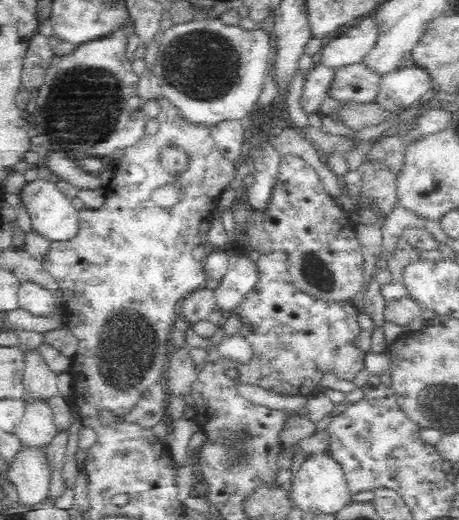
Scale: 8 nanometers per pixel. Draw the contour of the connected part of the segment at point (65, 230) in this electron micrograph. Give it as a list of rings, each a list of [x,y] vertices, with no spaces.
[[[36,179],[27,182],[19,192],[22,207],[32,221],[32,231],[49,242],[66,242],[76,237],[80,230],[79,212],[74,201],[68,199],[55,185],[54,180]]]

